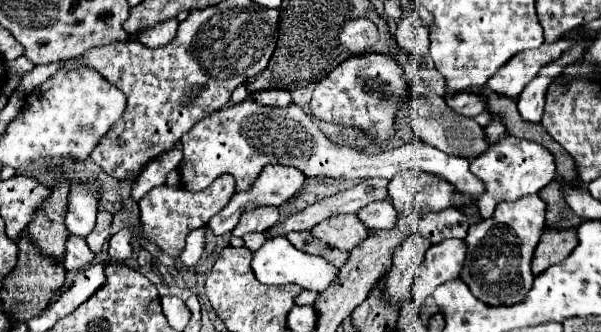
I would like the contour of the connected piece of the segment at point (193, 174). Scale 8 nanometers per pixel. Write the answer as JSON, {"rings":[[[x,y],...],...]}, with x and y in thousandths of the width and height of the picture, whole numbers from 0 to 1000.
{"rings":[[[406,301],[383,325],[366,325],[349,343],[343,361],[333,361],[316,398],[303,410],[306,476],[296,500],[303,530],[303,566],[309,572],[336,572],[343,536],[359,536],[373,518],[386,524],[393,542],[393,572],[409,575],[413,554],[433,524],[443,494],[476,494],[506,518],[512,536],[546,530],[546,536],[646,536],[672,518],[672,512],[702,512],[722,530],[745,542],[759,578],[782,608],[769,620],[769,639],[789,663],[799,651],[792,639],[792,602],[799,602],[805,578],[805,548],[795,542],[782,518],[782,488],[769,470],[749,470],[705,434],[702,422],[686,422],[666,446],[652,446],[629,464],[602,464],[579,440],[552,434],[519,367],[512,343],[502,337],[499,319],[483,313],[476,325],[449,325],[433,319],[423,301]]]}

